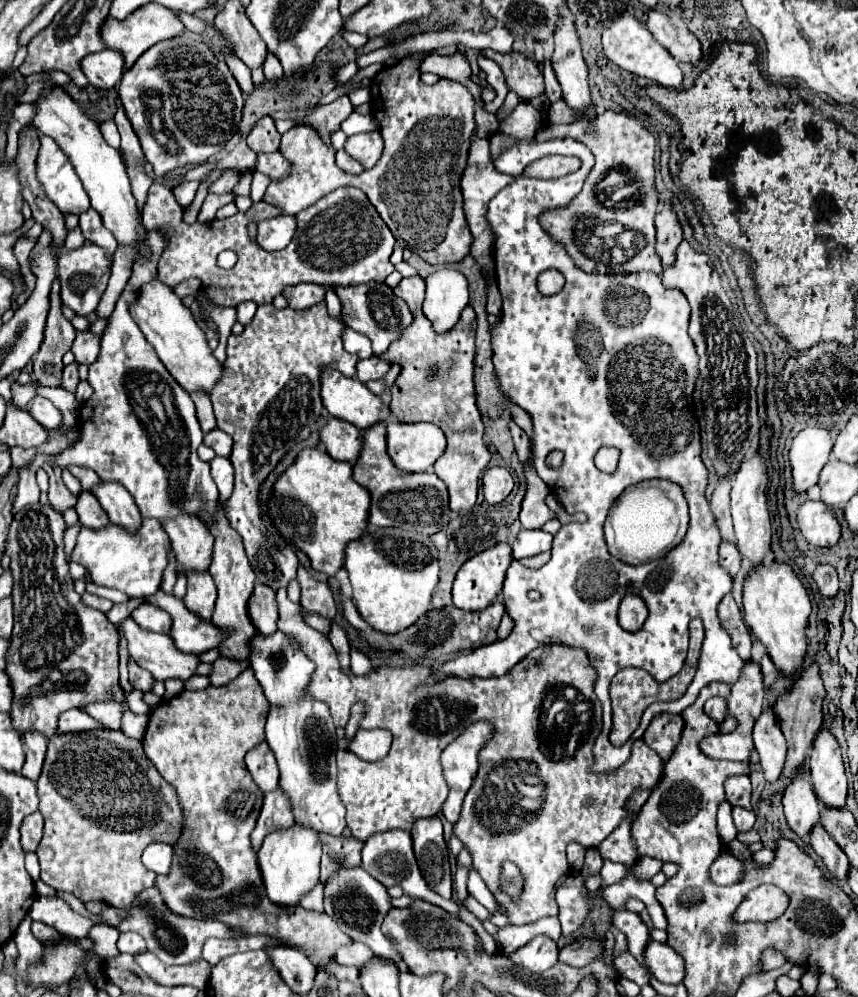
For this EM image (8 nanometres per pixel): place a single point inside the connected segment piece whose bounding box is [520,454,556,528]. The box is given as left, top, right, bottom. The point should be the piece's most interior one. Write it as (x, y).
(534, 514)

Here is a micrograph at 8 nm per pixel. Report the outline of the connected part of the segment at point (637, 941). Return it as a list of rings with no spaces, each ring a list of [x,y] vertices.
[[[618,910],[614,914],[614,926],[626,934],[628,938],[628,952],[642,962],[642,952],[646,950],[646,940],[650,940],[650,928],[640,920],[638,914],[628,910]]]

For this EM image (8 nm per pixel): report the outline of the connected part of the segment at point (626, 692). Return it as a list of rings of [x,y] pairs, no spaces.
[[[694,618],[690,622],[690,648],[688,648],[688,658],[686,658],[686,664],[684,668],[672,676],[670,680],[665,682],[656,682],[646,670],[640,670],[640,668],[626,668],[622,670],[620,674],[614,676],[612,680],[612,686],[610,686],[610,700],[612,700],[612,730],[610,730],[610,742],[614,746],[622,746],[628,742],[628,738],[632,736],[632,732],[638,728],[640,724],[640,716],[642,712],[654,704],[654,702],[670,702],[670,696],[678,696],[682,698],[684,692],[688,690],[692,678],[694,678],[694,672],[696,672],[696,666],[698,666],[698,656],[700,656],[700,646],[702,646],[702,640],[704,640],[704,626],[702,626],[702,620],[700,618]]]

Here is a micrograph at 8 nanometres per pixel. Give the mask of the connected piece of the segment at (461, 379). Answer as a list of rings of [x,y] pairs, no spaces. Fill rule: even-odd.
[[[419,275],[402,278],[402,282],[394,288],[394,294],[406,300],[414,314],[414,322],[404,330],[402,338],[380,356],[390,364],[402,366],[402,372],[390,390],[390,410],[398,422],[432,422],[442,428],[448,446],[446,452],[436,460],[434,472],[448,486],[450,508],[456,512],[466,512],[476,504],[480,476],[492,458],[488,446],[482,440],[484,424],[476,406],[474,390],[476,314],[470,305],[466,306],[456,328],[440,336],[432,330],[430,320],[426,320],[422,311],[424,279]]]

